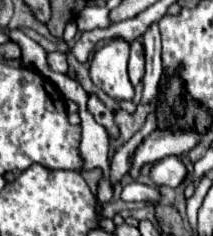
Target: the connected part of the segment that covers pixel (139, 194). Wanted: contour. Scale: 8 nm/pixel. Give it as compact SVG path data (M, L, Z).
M131 182L131 184L127 184L123 188L121 198L125 202L159 202L161 194L159 194L159 190L155 190L151 186L145 186L145 184L139 184L139 182Z

